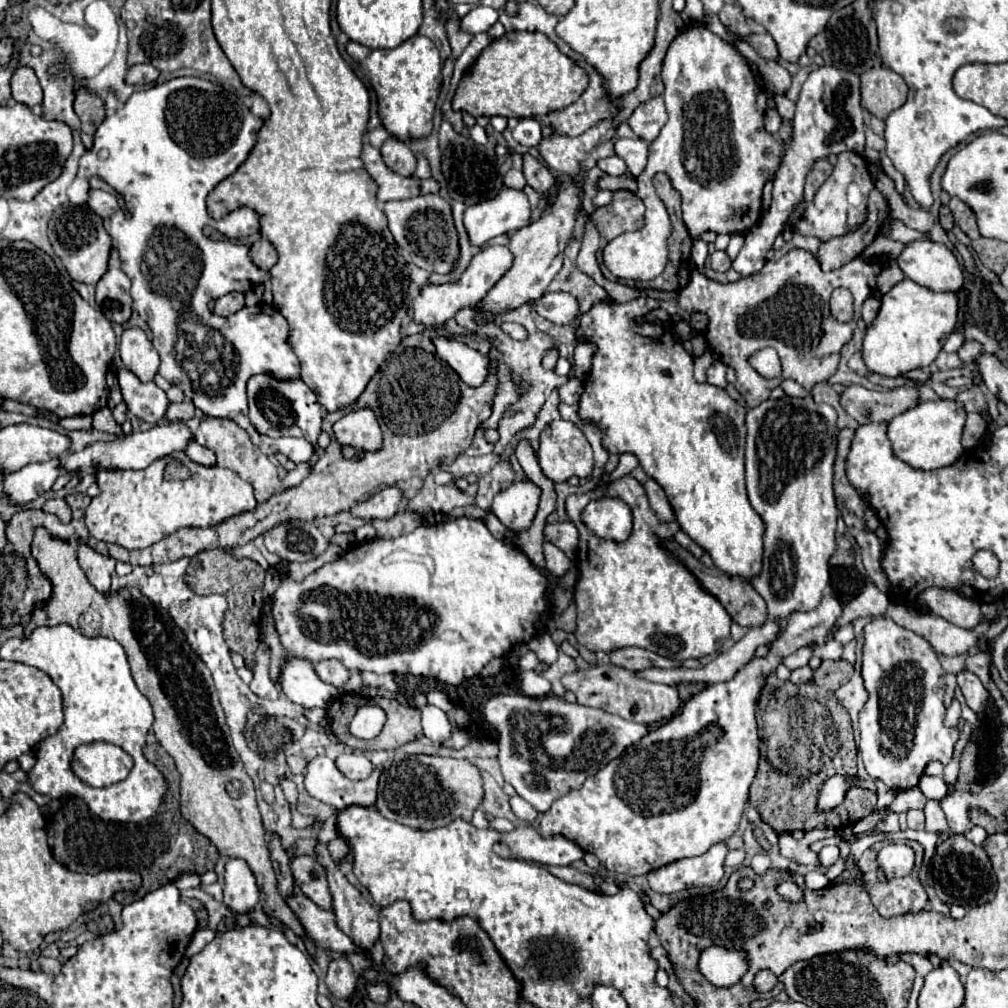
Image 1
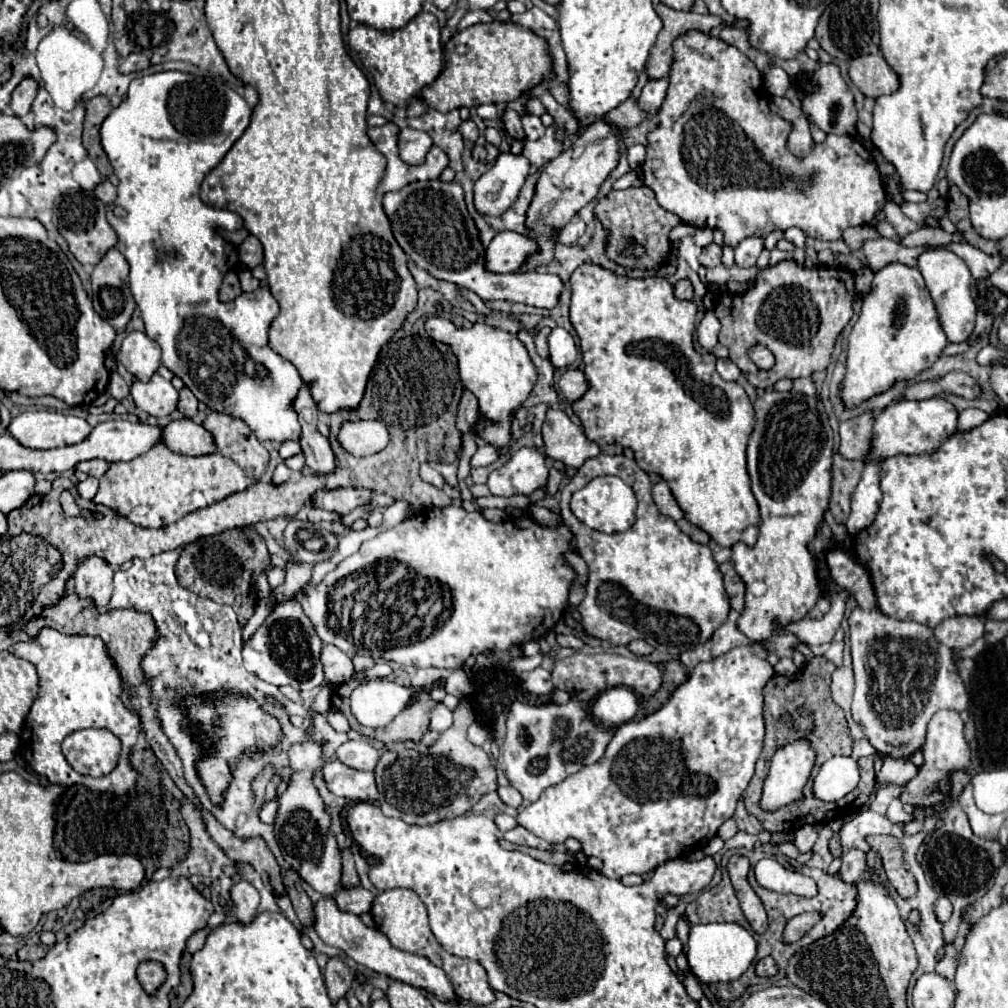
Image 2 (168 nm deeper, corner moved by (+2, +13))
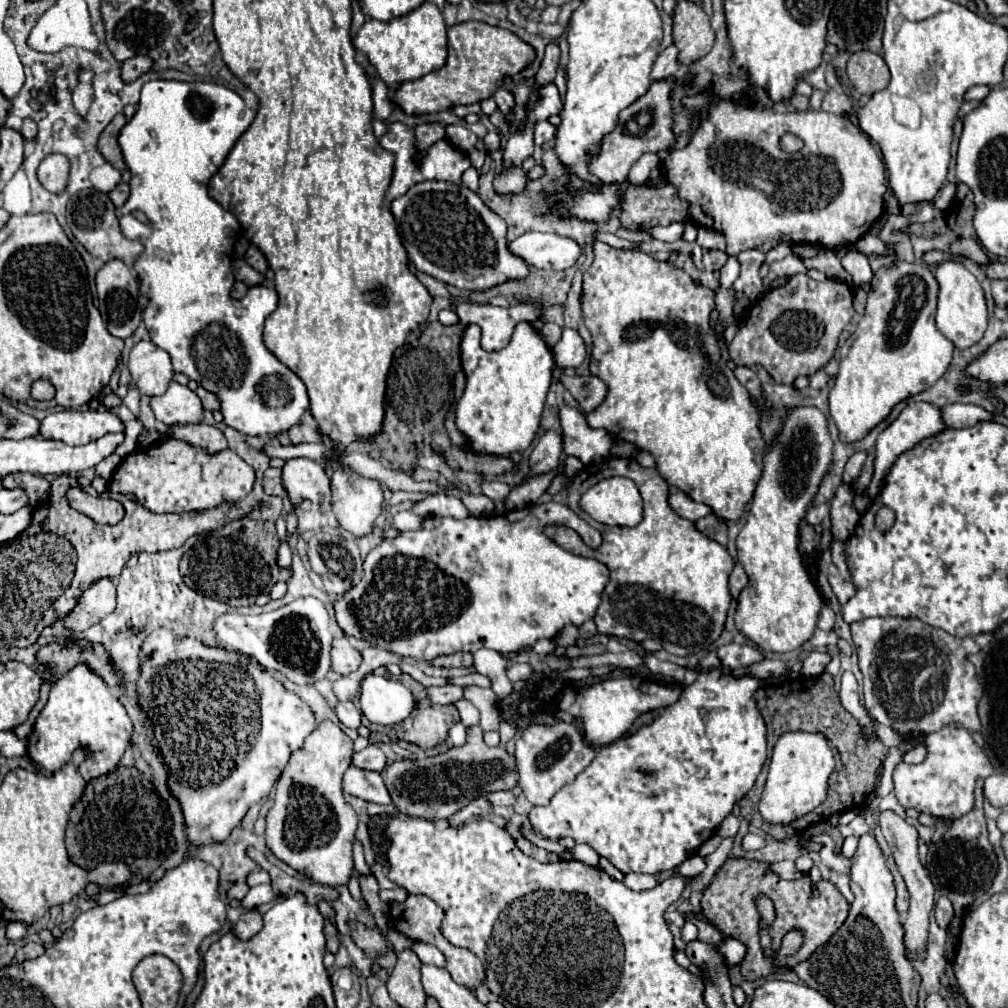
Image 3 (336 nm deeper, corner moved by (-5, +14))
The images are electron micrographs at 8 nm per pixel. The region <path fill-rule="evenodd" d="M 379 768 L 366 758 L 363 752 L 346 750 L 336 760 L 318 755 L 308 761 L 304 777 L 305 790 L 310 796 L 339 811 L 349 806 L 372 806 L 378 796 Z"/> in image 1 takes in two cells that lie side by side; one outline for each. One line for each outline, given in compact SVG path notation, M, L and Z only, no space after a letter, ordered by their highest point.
M348 749L339 754L334 761L340 772L349 780L366 779L374 770L374 765L366 758L363 752Z
M318 755L313 760L308 761L306 774L304 777L305 790L310 796L320 800L324 804L333 807L339 811L349 806L372 806L376 804L378 796L378 781L380 779L379 768L374 768L369 777L363 780L349 780L343 775L335 765L335 761L326 755Z

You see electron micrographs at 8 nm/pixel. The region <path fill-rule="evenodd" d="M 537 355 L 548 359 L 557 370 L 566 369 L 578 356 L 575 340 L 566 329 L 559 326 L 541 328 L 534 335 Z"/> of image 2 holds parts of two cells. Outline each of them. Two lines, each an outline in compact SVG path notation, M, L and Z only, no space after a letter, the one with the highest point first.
M553 326L548 337L549 357L548 360L557 370L566 369L574 363L578 356L575 340L566 329Z
M547 326L541 328L541 330L536 332L534 335L535 350L537 355L542 359L548 359L549 357L548 337L551 331L552 327Z

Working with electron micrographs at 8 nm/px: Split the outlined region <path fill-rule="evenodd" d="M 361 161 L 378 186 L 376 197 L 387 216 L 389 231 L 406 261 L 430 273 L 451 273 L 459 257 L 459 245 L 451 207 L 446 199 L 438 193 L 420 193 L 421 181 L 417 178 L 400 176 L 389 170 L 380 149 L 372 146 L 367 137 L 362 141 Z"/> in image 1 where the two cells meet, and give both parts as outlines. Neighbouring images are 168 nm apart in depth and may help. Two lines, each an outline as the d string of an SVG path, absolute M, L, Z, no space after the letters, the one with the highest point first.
M367 137L362 141L361 161L367 174L378 186L376 197L379 204L414 198L420 194L421 181L413 177L400 176L389 170L383 162L380 149L372 146Z
M429 193L392 200L382 204L388 219L388 228L408 263L413 263L430 273L448 274L454 270L459 257L457 229L455 229L450 204L438 193Z

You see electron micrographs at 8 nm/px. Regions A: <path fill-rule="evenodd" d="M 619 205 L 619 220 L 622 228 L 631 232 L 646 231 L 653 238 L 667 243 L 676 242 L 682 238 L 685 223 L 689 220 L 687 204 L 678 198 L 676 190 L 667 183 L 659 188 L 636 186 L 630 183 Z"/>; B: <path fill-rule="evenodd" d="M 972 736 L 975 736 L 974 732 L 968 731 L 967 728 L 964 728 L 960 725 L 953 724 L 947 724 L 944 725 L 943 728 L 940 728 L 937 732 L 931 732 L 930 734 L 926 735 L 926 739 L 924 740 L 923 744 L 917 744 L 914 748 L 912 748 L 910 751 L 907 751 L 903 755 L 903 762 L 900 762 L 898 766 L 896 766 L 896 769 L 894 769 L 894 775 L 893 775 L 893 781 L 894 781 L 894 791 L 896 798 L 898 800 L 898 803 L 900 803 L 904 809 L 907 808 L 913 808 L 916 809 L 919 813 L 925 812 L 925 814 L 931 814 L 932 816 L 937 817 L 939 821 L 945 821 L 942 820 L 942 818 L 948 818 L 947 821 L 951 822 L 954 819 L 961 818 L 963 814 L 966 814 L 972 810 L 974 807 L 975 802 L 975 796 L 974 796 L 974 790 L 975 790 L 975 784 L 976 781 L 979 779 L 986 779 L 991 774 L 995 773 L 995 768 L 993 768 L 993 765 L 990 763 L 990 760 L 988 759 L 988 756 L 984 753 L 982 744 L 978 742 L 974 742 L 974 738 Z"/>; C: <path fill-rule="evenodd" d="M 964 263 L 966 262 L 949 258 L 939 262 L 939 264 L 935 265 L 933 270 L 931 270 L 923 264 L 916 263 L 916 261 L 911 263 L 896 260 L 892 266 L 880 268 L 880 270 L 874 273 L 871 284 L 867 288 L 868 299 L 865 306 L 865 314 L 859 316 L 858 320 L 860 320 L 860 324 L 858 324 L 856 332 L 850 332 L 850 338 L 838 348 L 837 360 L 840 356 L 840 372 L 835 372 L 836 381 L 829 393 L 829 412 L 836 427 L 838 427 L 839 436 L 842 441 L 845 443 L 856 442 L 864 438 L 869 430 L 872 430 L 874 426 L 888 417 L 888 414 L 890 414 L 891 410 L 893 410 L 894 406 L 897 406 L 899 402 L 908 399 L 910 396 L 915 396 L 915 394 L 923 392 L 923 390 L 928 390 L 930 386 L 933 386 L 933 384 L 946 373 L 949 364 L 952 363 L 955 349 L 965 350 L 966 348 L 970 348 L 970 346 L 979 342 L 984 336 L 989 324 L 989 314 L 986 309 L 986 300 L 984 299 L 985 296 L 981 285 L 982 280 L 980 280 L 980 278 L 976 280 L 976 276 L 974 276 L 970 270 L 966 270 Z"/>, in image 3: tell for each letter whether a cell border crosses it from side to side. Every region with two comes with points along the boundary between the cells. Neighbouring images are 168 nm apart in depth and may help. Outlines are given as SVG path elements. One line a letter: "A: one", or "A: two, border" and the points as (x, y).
A: two, border (685, 222), (655, 225), (646, 231)
B: two, border (924, 743), (926, 754), (919, 763), (907, 764), (903, 762)
C: two, border (932, 270), (938, 286), (934, 315), (935, 326), (955, 348)

